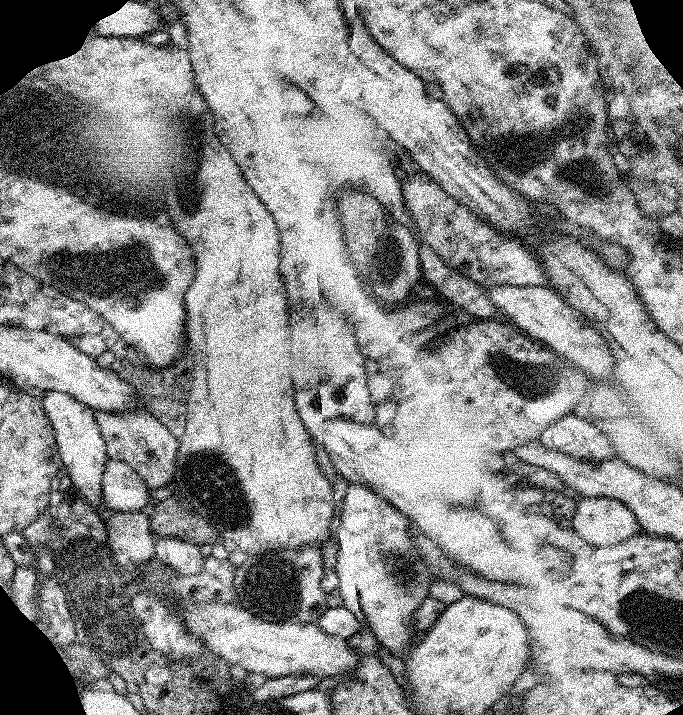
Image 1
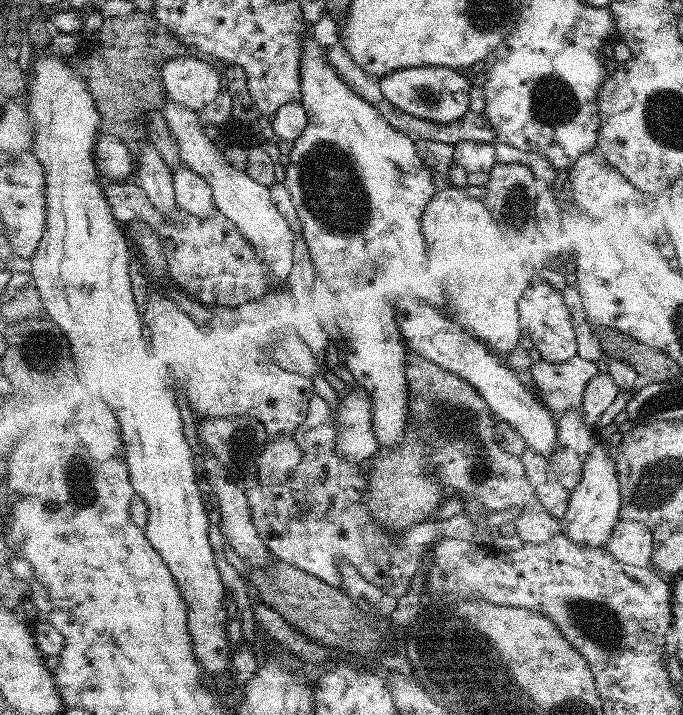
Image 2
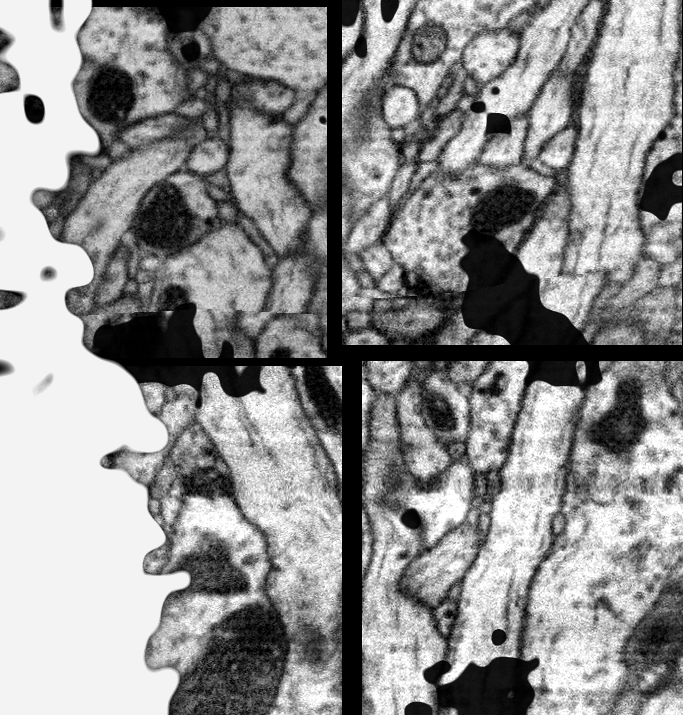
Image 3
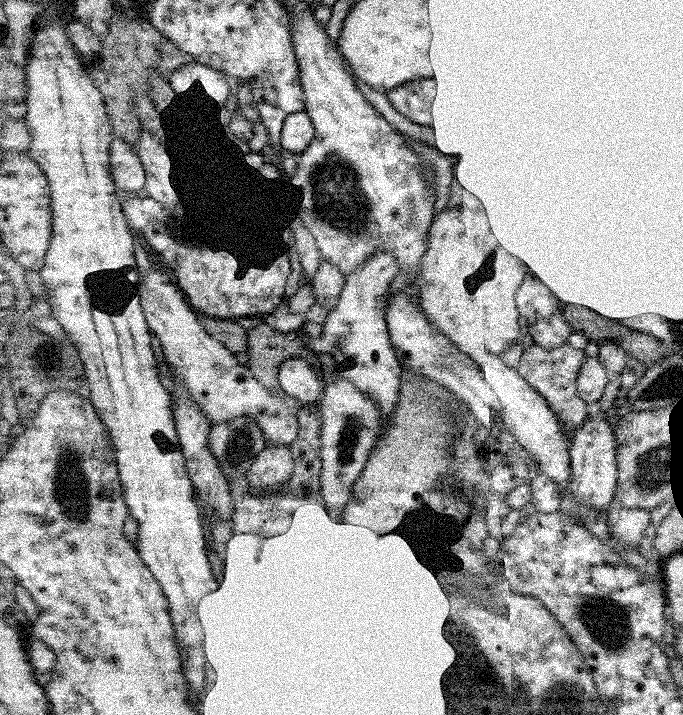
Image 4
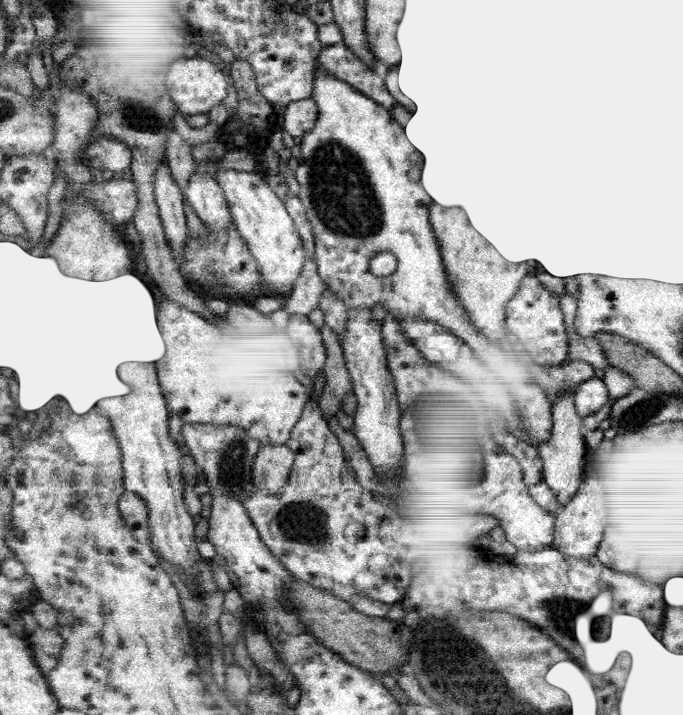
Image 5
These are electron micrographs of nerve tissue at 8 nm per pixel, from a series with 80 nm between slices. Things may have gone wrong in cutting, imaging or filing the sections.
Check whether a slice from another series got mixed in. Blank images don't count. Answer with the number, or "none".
none

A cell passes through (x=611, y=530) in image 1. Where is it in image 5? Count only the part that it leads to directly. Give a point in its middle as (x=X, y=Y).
(x=197, y=86)

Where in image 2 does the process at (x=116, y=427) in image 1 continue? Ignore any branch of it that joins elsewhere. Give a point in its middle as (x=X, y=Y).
(x=563, y=386)

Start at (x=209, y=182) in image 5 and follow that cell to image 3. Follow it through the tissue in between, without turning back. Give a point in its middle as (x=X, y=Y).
(x=503, y=149)

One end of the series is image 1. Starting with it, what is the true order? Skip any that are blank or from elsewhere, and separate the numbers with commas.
1, 3, 4, 2, 5

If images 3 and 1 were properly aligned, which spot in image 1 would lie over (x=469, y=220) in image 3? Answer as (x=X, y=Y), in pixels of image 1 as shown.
(x=502, y=385)

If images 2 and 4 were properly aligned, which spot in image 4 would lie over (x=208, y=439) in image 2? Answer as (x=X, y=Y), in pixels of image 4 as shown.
(x=202, y=453)

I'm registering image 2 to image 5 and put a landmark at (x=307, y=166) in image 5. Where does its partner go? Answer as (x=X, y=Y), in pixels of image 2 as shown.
(x=300, y=168)

